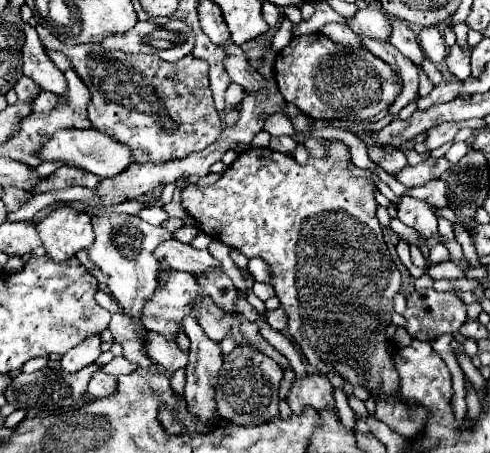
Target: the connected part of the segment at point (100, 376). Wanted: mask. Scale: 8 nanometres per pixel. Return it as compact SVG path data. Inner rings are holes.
M96 371L94 377L92 377L90 383L88 383L88 391L90 391L94 397L110 395L110 393L114 393L114 389L116 389L116 377L106 375L104 371Z

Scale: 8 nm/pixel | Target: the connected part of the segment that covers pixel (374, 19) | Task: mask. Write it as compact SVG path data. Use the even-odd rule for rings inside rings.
M361 9L354 17L346 19L346 25L356 33L356 35L368 35L380 41L386 41L390 35L390 21L388 17L378 11L378 9Z

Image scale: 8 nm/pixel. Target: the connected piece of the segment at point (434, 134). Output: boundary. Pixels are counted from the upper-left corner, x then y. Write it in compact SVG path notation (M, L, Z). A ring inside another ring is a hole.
M440 123L440 127L432 127L426 131L426 139L424 139L424 145L428 151L448 143L454 139L454 135L460 131L458 123Z

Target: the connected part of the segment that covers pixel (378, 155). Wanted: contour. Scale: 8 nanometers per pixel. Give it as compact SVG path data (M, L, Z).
M380 147L368 149L368 155L372 161L376 161L382 169L386 169L390 175L396 175L396 171L402 171L408 165L408 159L402 151L386 151Z

